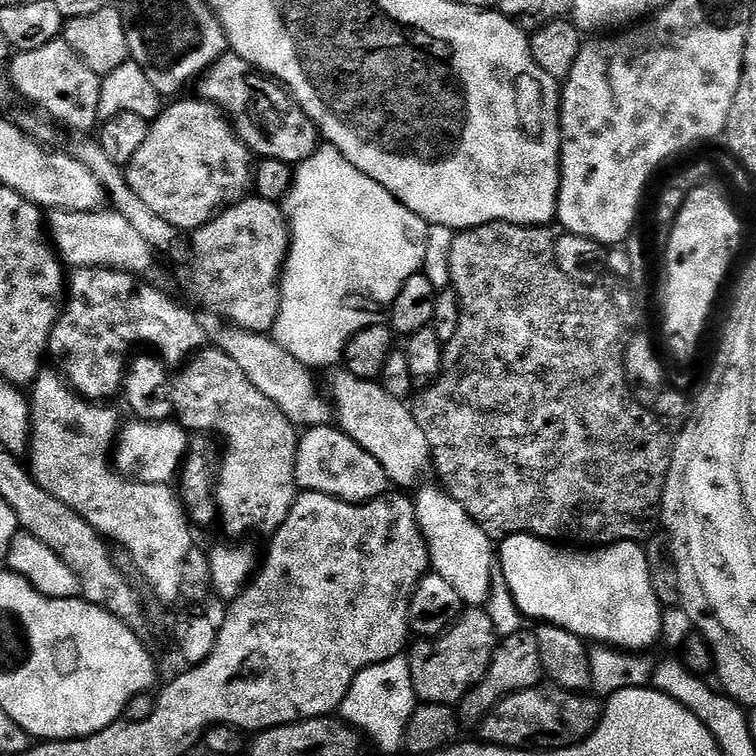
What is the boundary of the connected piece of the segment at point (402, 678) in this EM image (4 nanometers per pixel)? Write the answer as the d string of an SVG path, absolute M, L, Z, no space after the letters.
M401 654L361 670L342 702L339 715L367 739L369 736L382 751L399 753L404 747L406 726L417 703L408 657Z

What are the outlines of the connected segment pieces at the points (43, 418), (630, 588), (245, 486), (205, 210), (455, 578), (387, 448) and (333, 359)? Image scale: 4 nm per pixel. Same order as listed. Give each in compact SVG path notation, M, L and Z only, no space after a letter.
M41 371L30 385L32 442L26 460L36 485L54 494L58 502L66 502L66 506L70 506L70 510L90 522L90 526L94 526L94 530L105 541L112 543L113 540L118 547L125 548L129 558L136 563L137 570L144 575L145 582L152 587L153 594L162 603L172 604L175 600L179 601L182 590L182 562L186 562L186 554L190 554L194 546L194 529L177 489L166 484L138 484L121 476L110 459L122 431L119 414L108 408L112 406L85 400L68 385L63 376L52 372Z
M526 534L505 536L498 544L498 572L504 575L504 584L522 615L535 622L561 627L585 642L640 654L648 650L644 648L650 647L664 628L665 613L654 594L654 586L650 586L648 553L631 540L600 546L595 550L577 550Z
M215 346L205 347L199 354L193 355L177 372L180 373L172 376L172 411L180 427L192 434L215 434L222 441L222 459L219 461L216 477L216 510L219 527L224 527L224 532L228 535L225 537L228 538L244 536L247 532L261 532L264 538L271 537L272 533L280 529L282 522L286 522L286 514L290 514L290 506L294 506L298 495L296 487L297 425L292 424L290 418L286 418L286 414L282 414L282 410L278 410L278 406L274 406L274 402L270 402L270 398L266 398L266 394L262 394L262 390L258 390L258 386L254 386L250 378L246 378L246 374L242 374L242 369L238 367L238 362L234 362L234 358L230 358Z
M199 98L184 99L169 103L160 117L151 121L146 146L130 158L126 175L130 190L158 218L166 218L170 226L191 234L225 205L245 199L244 191L249 191L252 182L254 156L216 105Z
M421 487L415 493L414 503L418 526L428 543L428 559L431 571L437 572L463 598L465 605L480 606L492 592L492 572L494 576L494 540L466 514L464 507L443 487Z
M346 370L333 371L329 376L332 377L328 380L327 391L334 405L335 423L350 438L354 438L354 442L358 442L366 454L374 454L374 458L382 462L389 481L397 489L415 489L421 483L419 480L423 478L424 471L429 471L432 451L411 407L405 401L386 394L377 381L359 380Z
M331 146L317 147L315 154L306 158L301 164L295 165L292 191L288 193L286 201L286 215L290 229L290 243L288 245L288 258L284 262L282 273L280 313L276 319L274 339L283 348L290 350L290 354L294 354L294 358L298 358L298 362L302 362L307 368L313 370L328 368L327 370L332 370L343 361L346 346L350 342L350 338L354 338L354 334L358 334L363 328L381 323L383 316L380 315L383 312L385 315L391 309L394 298L398 298L398 290L402 290L402 282L406 282L406 278L411 276L421 275L426 258L426 238L430 225L418 214L411 212L402 202L393 198L381 184L374 182L374 178L362 174L362 170L354 167L337 148Z

